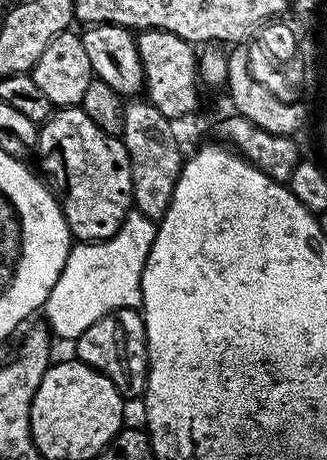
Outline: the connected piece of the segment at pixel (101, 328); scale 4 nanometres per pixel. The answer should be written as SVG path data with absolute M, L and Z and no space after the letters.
M123 307L106 313L74 340L75 358L102 373L125 397L143 396L148 383L148 338L144 317L139 310Z

